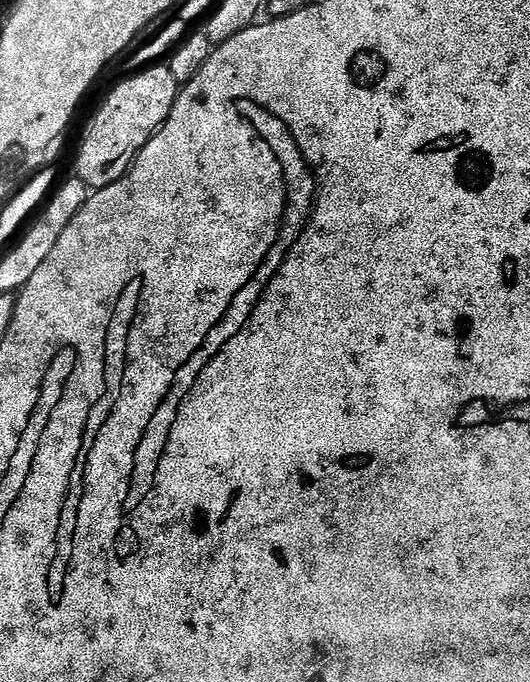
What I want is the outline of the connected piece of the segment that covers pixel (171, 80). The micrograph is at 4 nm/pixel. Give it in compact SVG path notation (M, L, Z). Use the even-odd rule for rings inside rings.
M149 66L119 82L121 84L105 98L104 105L93 114L92 121L85 126L84 133L80 136L74 175L86 182L90 190L105 188L127 176L128 169L136 161L136 155L146 146L146 142L150 142L152 135L168 121L170 110L181 90L181 85L176 83L174 74L167 66Z

